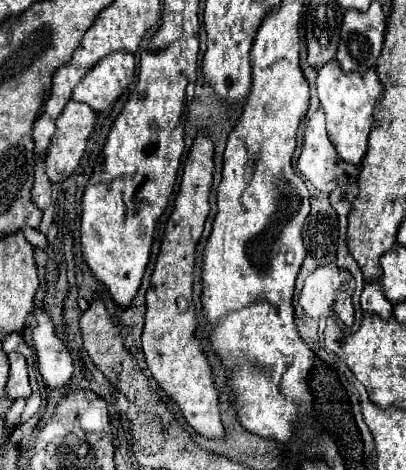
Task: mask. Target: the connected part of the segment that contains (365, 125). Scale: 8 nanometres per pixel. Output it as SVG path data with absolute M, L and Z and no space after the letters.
M336 60L324 64L318 70L318 98L320 106L326 114L328 122L328 136L336 146L342 160L360 164L366 148L368 148L368 134L374 126L374 110L382 96L382 82L376 70L368 70L368 74L344 74Z

